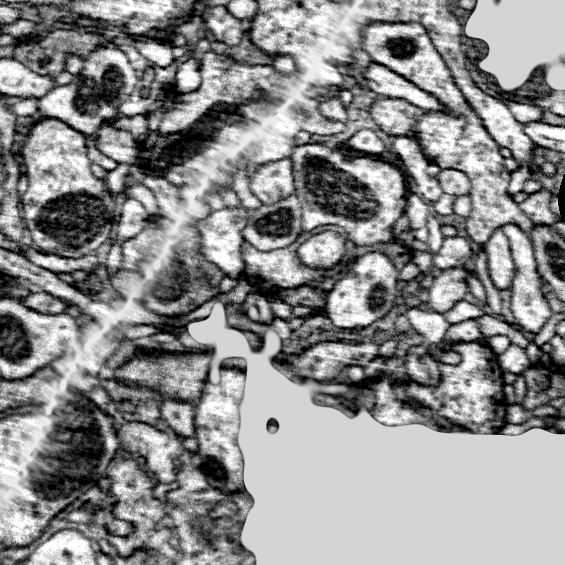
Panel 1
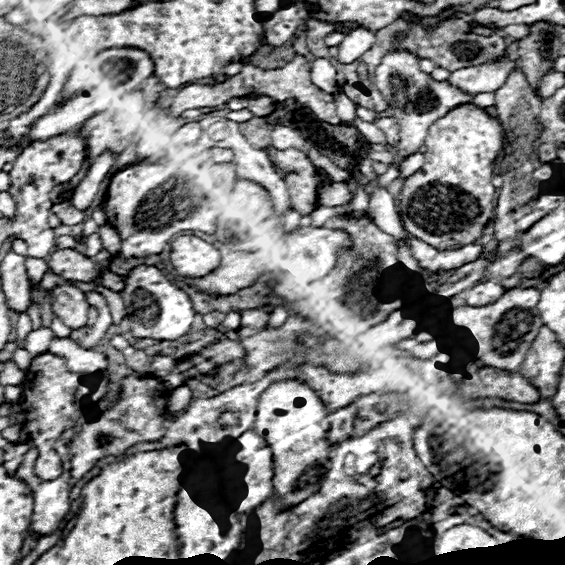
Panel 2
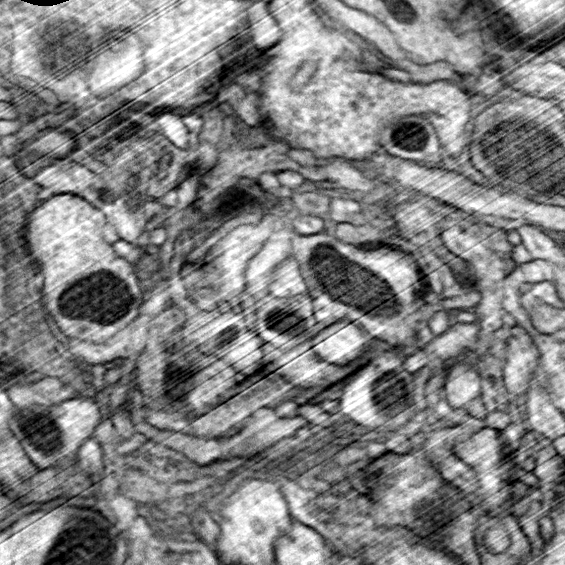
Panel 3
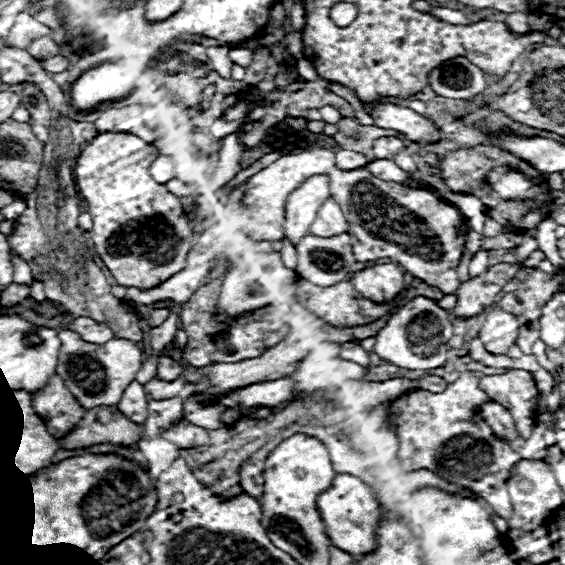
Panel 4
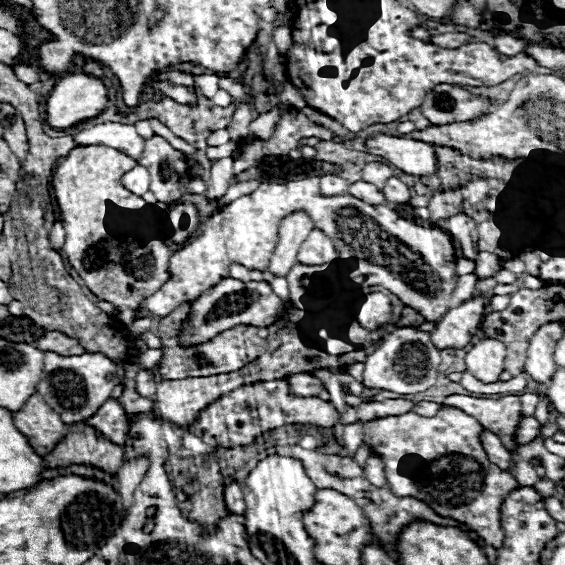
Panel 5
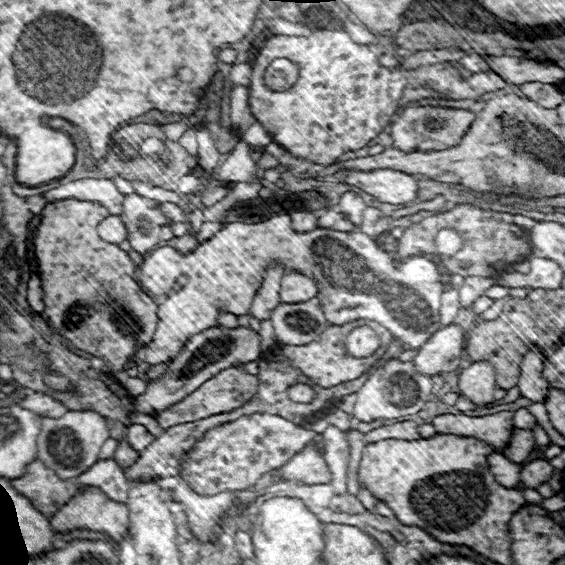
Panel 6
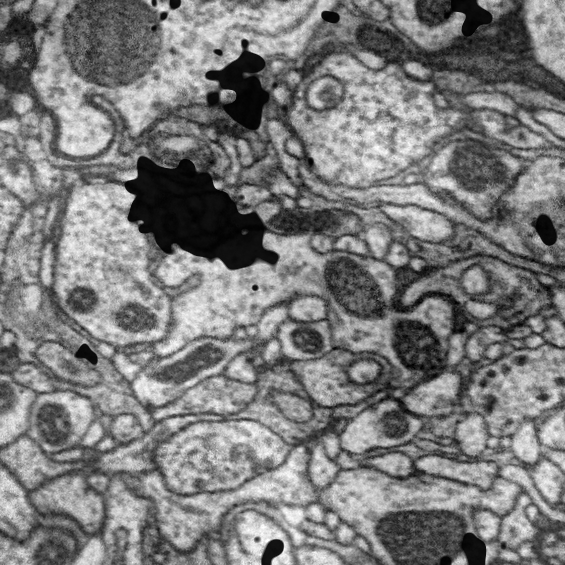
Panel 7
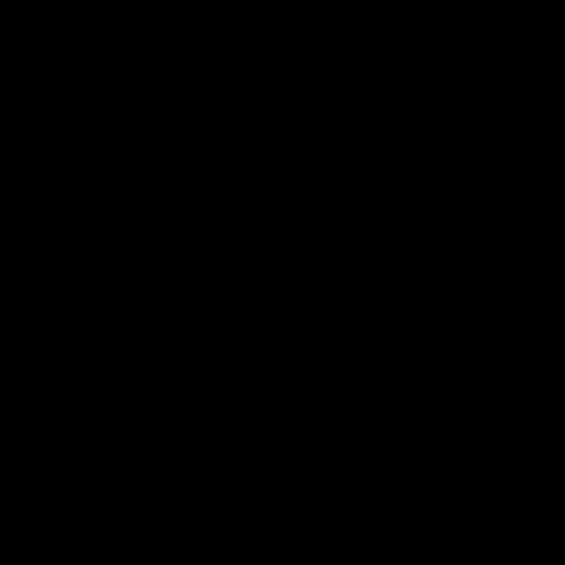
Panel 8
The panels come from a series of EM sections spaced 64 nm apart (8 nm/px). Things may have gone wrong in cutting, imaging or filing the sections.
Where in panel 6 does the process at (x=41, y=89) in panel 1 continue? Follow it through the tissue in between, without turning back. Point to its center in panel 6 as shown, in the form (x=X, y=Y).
(x=104, y=191)

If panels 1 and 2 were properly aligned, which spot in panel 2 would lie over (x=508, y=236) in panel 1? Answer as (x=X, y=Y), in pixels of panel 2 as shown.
(x=8, y=249)

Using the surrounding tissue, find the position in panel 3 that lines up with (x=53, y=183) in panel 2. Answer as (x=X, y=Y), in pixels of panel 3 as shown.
(x=472, y=258)

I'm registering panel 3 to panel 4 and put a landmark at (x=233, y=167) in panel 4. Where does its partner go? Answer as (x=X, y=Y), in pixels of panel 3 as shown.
(x=192, y=236)

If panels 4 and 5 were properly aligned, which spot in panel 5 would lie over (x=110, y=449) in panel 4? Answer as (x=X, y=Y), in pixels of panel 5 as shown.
(x=89, y=461)

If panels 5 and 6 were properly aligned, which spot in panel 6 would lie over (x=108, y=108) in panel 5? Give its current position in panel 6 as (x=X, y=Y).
(x=77, y=162)

